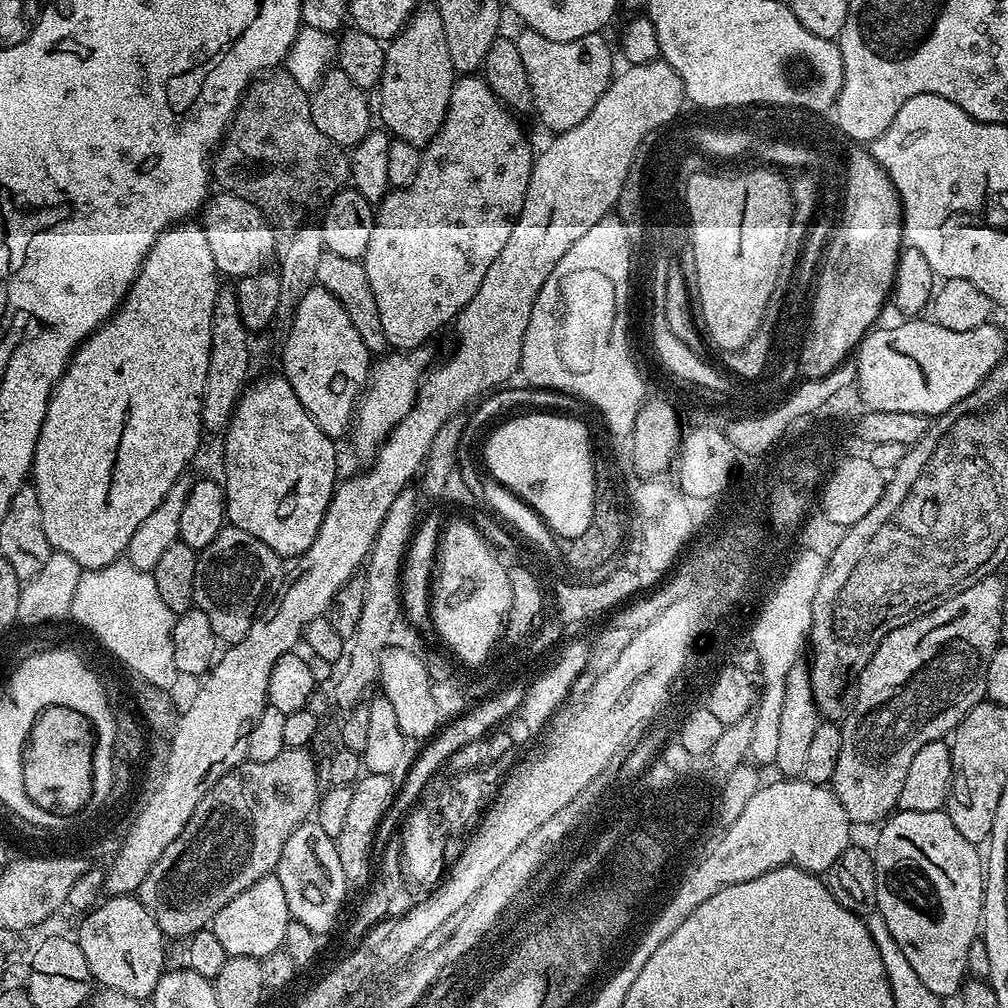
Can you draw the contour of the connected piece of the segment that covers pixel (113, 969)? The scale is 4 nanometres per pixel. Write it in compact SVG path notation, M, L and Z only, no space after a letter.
M135 895L108 896L83 917L78 943L86 954L93 981L100 988L119 990L130 998L144 1002L149 999L166 971L164 965L164 931L140 904Z

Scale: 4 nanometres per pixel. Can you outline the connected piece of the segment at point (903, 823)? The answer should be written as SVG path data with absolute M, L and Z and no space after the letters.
M893 811L879 825L876 848L872 861L876 867L876 906L878 916L888 927L887 935L906 954L910 966L918 973L918 978L934 994L947 998L961 991L968 971L970 946L977 943L982 932L984 914L984 885L986 868L982 863L982 852L972 844L950 822L947 811L939 812L901 812Z

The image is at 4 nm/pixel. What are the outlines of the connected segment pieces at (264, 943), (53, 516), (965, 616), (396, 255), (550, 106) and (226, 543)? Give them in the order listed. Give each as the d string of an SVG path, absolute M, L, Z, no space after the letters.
M273 874L254 882L254 886L242 890L238 898L222 906L222 910L212 919L210 931L218 937L218 942L222 942L229 956L263 958L283 949L286 926L289 923L286 894L282 894L282 882L278 882Z
M196 222L173 224L154 242L142 262L136 281L128 287L128 292L111 320L77 348L64 376L56 383L48 398L48 409L42 422L42 430L38 434L30 480L38 494L38 506L42 506L42 530L46 530L50 546L57 552L70 554L70 558L74 558L74 562L78 562L82 570L110 566L127 553L130 538L134 538L134 530L138 530L138 526L142 526L142 522L146 522L146 518L150 518L150 514L158 510L158 502L162 502L170 486L174 486L174 482L178 482L178 478L189 471L188 463L195 458L196 451L200 448L200 411L204 405L206 370L210 366L210 326L216 305L218 273L203 227L199 223L192 223Z
M993 574L982 578L977 584L970 586L970 590L962 590L962 594L954 594L954 598L942 602L942 606L930 610L925 616L919 616L906 626L898 626L898 630L886 634L886 638L882 638L878 650L874 650L874 658L870 658L870 662L864 667L859 680L854 685L854 699L851 701L850 711L840 724L842 750L838 754L838 766L830 785L832 791L836 793L838 802L842 802L842 806L848 811L849 821L856 823L857 820L860 824L874 823L873 825L883 821L896 808L898 798L902 794L902 782L906 782L906 774L910 770L910 762L914 762L914 754L918 754L918 750L922 750L922 746L935 740L945 739L949 734L955 732L956 727L966 718L966 714L970 714L970 710L974 710L974 706L985 703L988 694L986 670L990 670L990 658L994 654L994 650L999 648L1002 643L1000 631L1004 628L1004 584L998 577L999 575Z
M469 74L461 75L452 88L450 94L450 106L446 110L446 118L438 130L438 134L423 149L418 174L414 182L405 188L397 188L389 191L388 195L380 201L375 209L376 221L374 230L370 234L370 246L366 246L366 254L363 258L366 279L370 281L370 290L374 294L374 302L378 302L378 314L382 317L382 330L386 330L386 342L392 350L411 350L423 348L429 343L428 339L435 334L439 328L444 328L453 323L460 311L478 294L478 286L482 286L482 278L486 278L486 270L490 270L494 258L502 251L502 246L510 239L510 230L514 230L514 222L522 214L522 206L526 198L526 186L530 186L530 174L532 173L532 161L534 159L534 148L524 133L524 128L516 120L517 117L511 111L505 109L500 100L490 90L483 75Z
M531 30L521 31L521 36L515 37L516 45L518 46L518 55L522 57L522 63L526 65L526 78L530 82L530 90L532 91L532 108L536 116L545 124L546 127L552 131L552 134L559 134L566 130L574 130L574 126L578 126L578 122L582 122L582 118L586 118L586 114L590 114L590 110L594 110L594 102L598 102L598 98L602 98L602 94L607 90L609 84L612 82L614 69L612 69L612 52L614 56L614 48L607 44L603 39L605 38L601 33L595 32L586 38L578 38L574 42L550 42L550 38L542 38L542 34Z
M225 526L210 542L210 546L199 549L194 566L194 598L193 605L210 618L210 630L216 635L217 641L231 646L246 638L246 632L255 622L257 616L263 613L265 607L272 603L280 594L280 589L286 583L285 561L266 542L258 542L254 534L246 534L246 530L238 530L231 526Z

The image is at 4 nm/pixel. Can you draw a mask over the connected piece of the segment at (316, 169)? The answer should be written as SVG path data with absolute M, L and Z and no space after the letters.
M272 70L252 81L250 94L241 100L223 140L215 149L210 172L223 191L238 194L238 198L246 198L246 202L258 206L273 225L295 230L309 219L308 207L319 209L349 183L350 160L345 149L314 126L312 101L306 89L298 86L286 70Z

